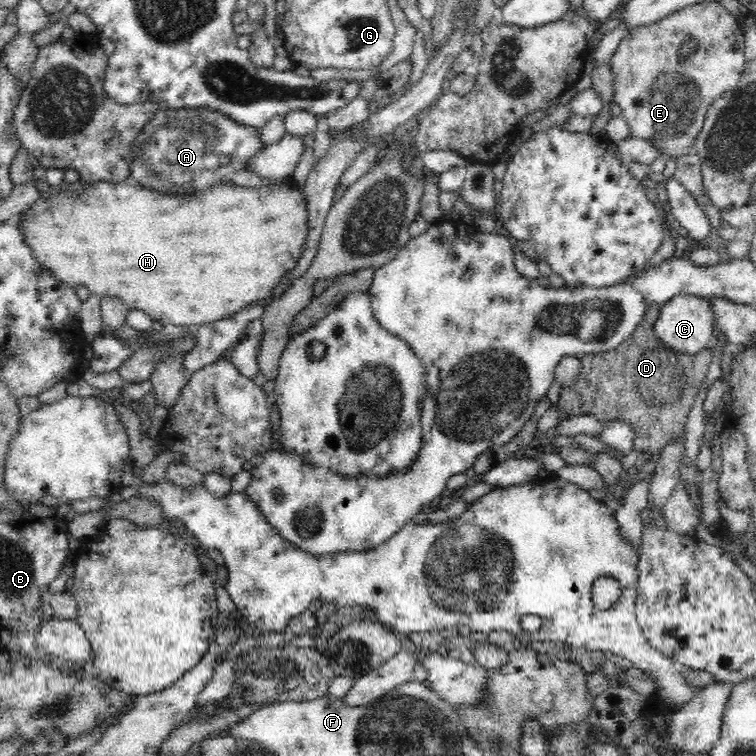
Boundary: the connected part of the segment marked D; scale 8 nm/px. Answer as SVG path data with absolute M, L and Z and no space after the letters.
M650 305L644 311L643 319L636 325L633 333L614 350L575 356L580 360L581 367L577 379L569 385L560 387L557 400L560 420L578 414L596 415L601 423L622 418L634 427L634 449L639 450L641 456L643 452L651 454L662 451L670 442L685 434L684 423L704 386L710 364L714 360L714 349L703 348L696 354L680 354L654 338L653 324L660 307Z

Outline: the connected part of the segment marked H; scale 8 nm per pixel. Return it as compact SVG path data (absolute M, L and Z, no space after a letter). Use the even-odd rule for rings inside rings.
M80 180L72 185L72 188L69 185L66 185L66 188L50 192L50 196L38 198L36 202L32 202L32 206L28 206L24 212L12 220L22 235L23 243L31 250L34 260L43 266L56 281L68 285L74 290L84 287L90 295L99 296L101 301L104 298L119 298L129 309L141 310L152 319L152 322L160 322L162 325L186 325L194 329L199 325L228 318L243 306L248 306L251 302L269 295L272 287L276 286L296 266L307 233L307 199L297 186L250 190L249 188L223 185L204 190L198 196L188 194L188 197L182 197L181 193L178 193L179 196L156 193L156 191L144 189L129 181L112 183L104 180L98 180L98 182Z

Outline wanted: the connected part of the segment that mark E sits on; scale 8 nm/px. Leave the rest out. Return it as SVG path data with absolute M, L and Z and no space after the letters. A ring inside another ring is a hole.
M719 1L699 2L687 6L663 18L656 24L642 26L620 41L615 53L609 59L614 75L613 100L620 107L618 116L624 119L634 139L650 143L659 158L676 160L694 152L710 105L723 92L736 86L745 65L745 36L738 17L732 16ZM688 40L696 42L693 51L682 57L682 48Z

